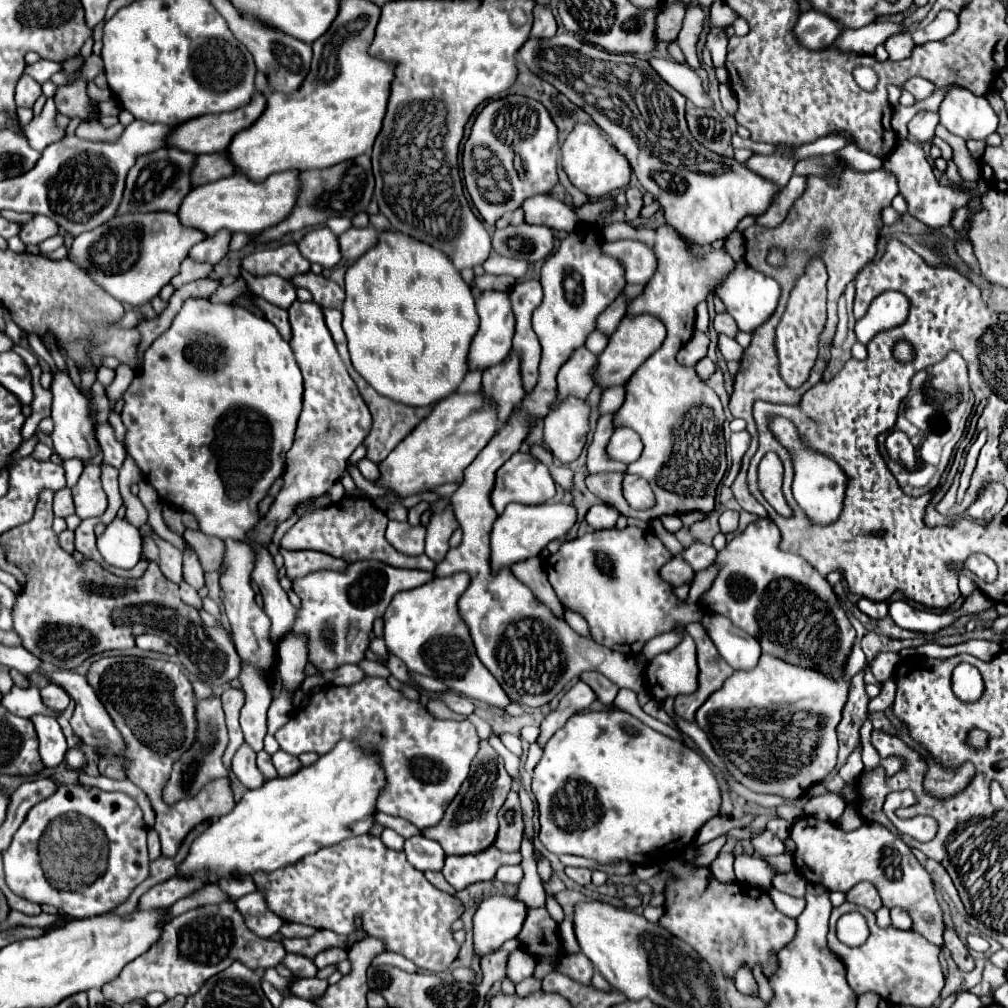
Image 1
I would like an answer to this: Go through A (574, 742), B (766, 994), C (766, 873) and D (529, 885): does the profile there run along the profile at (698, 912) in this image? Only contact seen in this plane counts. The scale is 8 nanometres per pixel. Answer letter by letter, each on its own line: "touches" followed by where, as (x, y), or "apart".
A: touches (669, 859)
B: touches (761, 969)
C: touches (752, 886)
D: apart

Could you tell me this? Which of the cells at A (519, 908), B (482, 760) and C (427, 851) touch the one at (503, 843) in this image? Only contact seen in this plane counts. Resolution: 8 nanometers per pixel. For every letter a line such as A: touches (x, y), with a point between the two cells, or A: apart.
A: apart
B: touches (497, 816)
C: apart

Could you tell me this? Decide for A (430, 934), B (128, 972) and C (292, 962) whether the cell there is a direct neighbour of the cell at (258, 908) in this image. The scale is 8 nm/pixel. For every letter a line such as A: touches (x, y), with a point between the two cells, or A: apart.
A: touches (268, 906)
B: touches (246, 924)
C: apart

